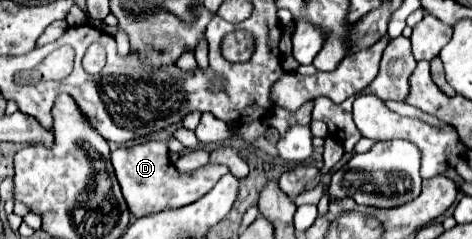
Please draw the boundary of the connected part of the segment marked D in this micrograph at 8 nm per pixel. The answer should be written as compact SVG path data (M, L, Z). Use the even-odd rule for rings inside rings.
M155 140L139 142L135 146L125 146L111 152L115 176L133 216L139 218L161 212L165 208L181 208L185 204L191 204L205 196L219 182L219 178L229 172L227 166L203 166L199 170L193 170L193 174L179 174L179 170L175 170L175 166L169 162L167 154L167 146Z

